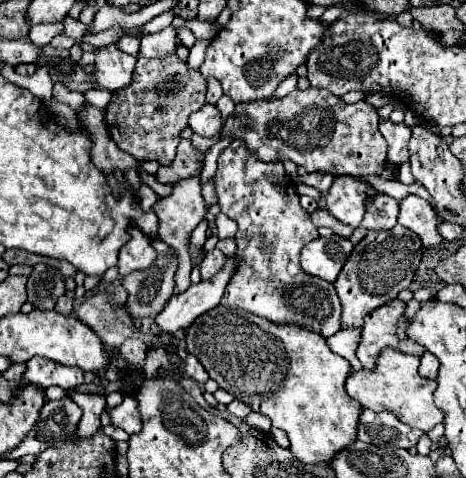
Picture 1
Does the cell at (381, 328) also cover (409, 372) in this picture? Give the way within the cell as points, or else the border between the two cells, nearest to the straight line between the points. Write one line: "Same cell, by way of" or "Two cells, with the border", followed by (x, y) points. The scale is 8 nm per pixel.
Two cells, with the border (363, 369), (375, 370), (380, 352), (388, 348), (399, 350), (401, 353), (405, 353), (405, 355), (420, 358)

